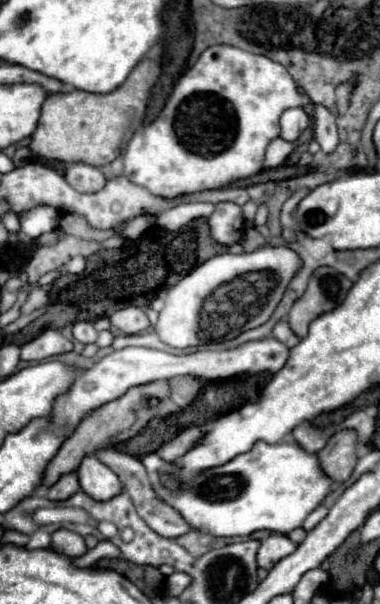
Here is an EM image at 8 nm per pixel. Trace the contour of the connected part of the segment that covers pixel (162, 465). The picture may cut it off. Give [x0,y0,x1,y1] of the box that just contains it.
[140,441,332,537]

